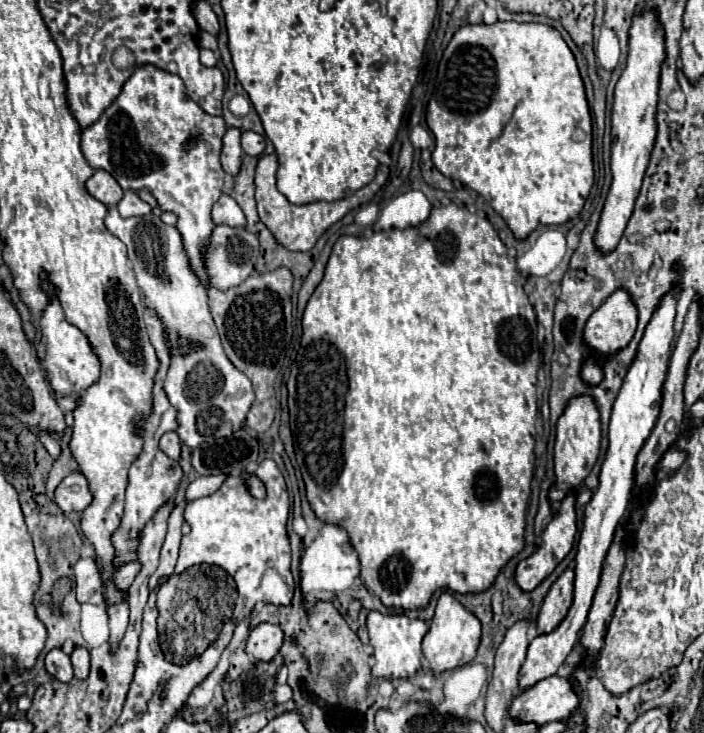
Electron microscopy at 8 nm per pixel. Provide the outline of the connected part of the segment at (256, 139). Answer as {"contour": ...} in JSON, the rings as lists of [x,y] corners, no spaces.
{"contour":[[[249,131],[249,133],[243,133],[243,135],[241,135],[241,147],[243,147],[243,151],[245,151],[247,155],[257,157],[257,155],[261,155],[263,149],[265,149],[265,139],[263,139],[261,135]]]}

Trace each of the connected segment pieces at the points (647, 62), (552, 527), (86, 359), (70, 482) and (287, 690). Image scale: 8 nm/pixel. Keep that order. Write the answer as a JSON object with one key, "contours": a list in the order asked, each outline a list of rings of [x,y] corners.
{"contours":[[[[653,11],[641,13],[633,17],[633,25],[629,31],[629,59],[623,69],[623,75],[615,87],[615,103],[611,111],[611,189],[605,201],[605,207],[601,211],[601,219],[593,237],[595,249],[603,255],[611,253],[633,213],[635,199],[641,189],[641,179],[645,175],[649,155],[655,143],[657,123],[655,123],[655,107],[657,107],[657,91],[659,91],[659,71],[661,63],[665,59],[663,49],[663,29],[657,23],[657,15]]],[[[575,493],[567,495],[561,503],[559,503],[559,509],[557,509],[557,515],[551,519],[551,523],[547,525],[547,529],[543,531],[543,543],[541,547],[529,555],[527,559],[519,561],[517,569],[515,569],[515,583],[521,591],[533,591],[545,577],[549,577],[553,573],[553,569],[569,555],[571,547],[573,547],[573,541],[575,541],[575,533],[577,533],[577,525],[575,525]]],[[[51,303],[45,309],[45,315],[39,319],[39,327],[41,331],[37,333],[37,341],[47,343],[47,357],[43,365],[51,373],[51,387],[57,395],[77,395],[99,379],[99,363],[93,355],[93,349],[89,347],[89,341],[85,335],[81,335],[81,331],[65,323],[59,303]]],[[[77,471],[67,475],[55,489],[55,503],[63,513],[81,513],[91,503],[87,479]]],[[[275,685],[275,689],[273,689],[273,701],[277,705],[281,705],[281,703],[285,703],[289,699],[291,699],[291,687],[289,685]]]]}

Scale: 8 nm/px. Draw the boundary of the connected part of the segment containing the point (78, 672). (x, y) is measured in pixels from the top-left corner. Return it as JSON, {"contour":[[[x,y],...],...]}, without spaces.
{"contour":[[[85,647],[73,649],[71,663],[73,663],[73,669],[75,669],[75,677],[85,679],[89,675],[89,651]]]}

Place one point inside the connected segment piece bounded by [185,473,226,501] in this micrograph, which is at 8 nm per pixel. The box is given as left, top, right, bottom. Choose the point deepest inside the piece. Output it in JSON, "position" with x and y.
{"position":[202,486]}

